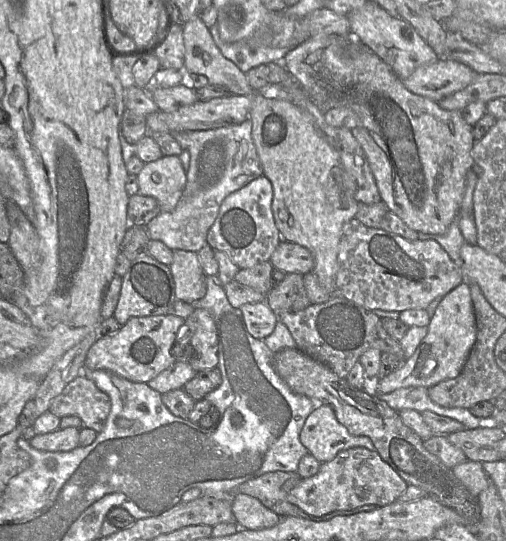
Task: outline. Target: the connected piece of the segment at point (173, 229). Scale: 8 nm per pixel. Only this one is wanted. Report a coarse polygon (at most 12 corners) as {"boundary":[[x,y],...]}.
{"boundary":[[250,118],[188,131],[182,196],[145,227],[198,253],[223,200],[263,175]]}

